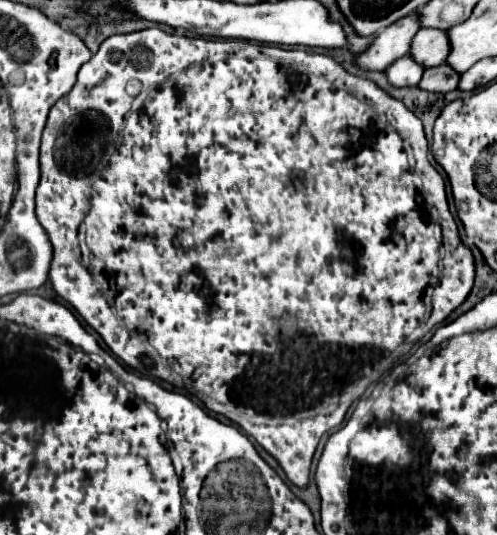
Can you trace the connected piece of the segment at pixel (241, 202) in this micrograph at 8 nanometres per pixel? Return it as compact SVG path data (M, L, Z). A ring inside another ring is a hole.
M158 27L144 29L144 31L134 31L134 33L110 35L108 39L102 41L98 53L80 67L78 81L72 87L72 91L66 93L52 107L52 111L48 115L44 135L42 135L42 147L40 147L42 179L40 179L40 185L38 185L38 191L36 191L36 217L38 217L40 225L46 229L48 237L50 237L50 243L52 243L52 251L54 251L52 253L52 265L50 265L52 287L62 299L66 299L80 313L80 317L104 339L104 343L112 349L112 353L116 357L120 357L128 367L136 369L140 375L158 377L158 379L168 381L170 385L174 385L178 389L184 389L190 395L196 395L212 413L224 415L226 419L230 419L232 423L242 427L250 437L254 437L280 463L280 467L284 469L284 473L288 475L288 479L294 485L306 487L312 455L314 455L314 451L318 447L320 437L326 431L336 429L344 421L348 407L356 399L362 397L366 387L374 379L378 379L384 371L392 369L394 363L404 353L408 353L418 339L422 339L428 331L432 331L432 327L442 323L456 307L460 307L464 303L464 299L472 291L474 269L476 269L474 255L472 255L470 247L460 239L458 225L456 225L456 221L454 221L454 217L452 217L452 213L448 209L444 179L430 165L430 161L426 157L426 151L428 151L428 141L424 137L422 121L402 101L388 95L374 81L348 73L330 55L308 53L303 50L284 50L276 47L276 45L260 45L260 43L250 43L250 41L244 41L244 39L206 39L206 37L200 37L200 35L194 37L194 35L184 35L184 33L166 33L166 31L162 31ZM406 145L412 147L410 155L406 153ZM86 215L90 215L88 223L86 223L86 245L92 251L88 267L84 265L82 253L78 251L78 227L80 227L80 223L84 221ZM432 277L434 277L434 293L426 293L426 305L424 305L424 289L428 289L432 285Z

